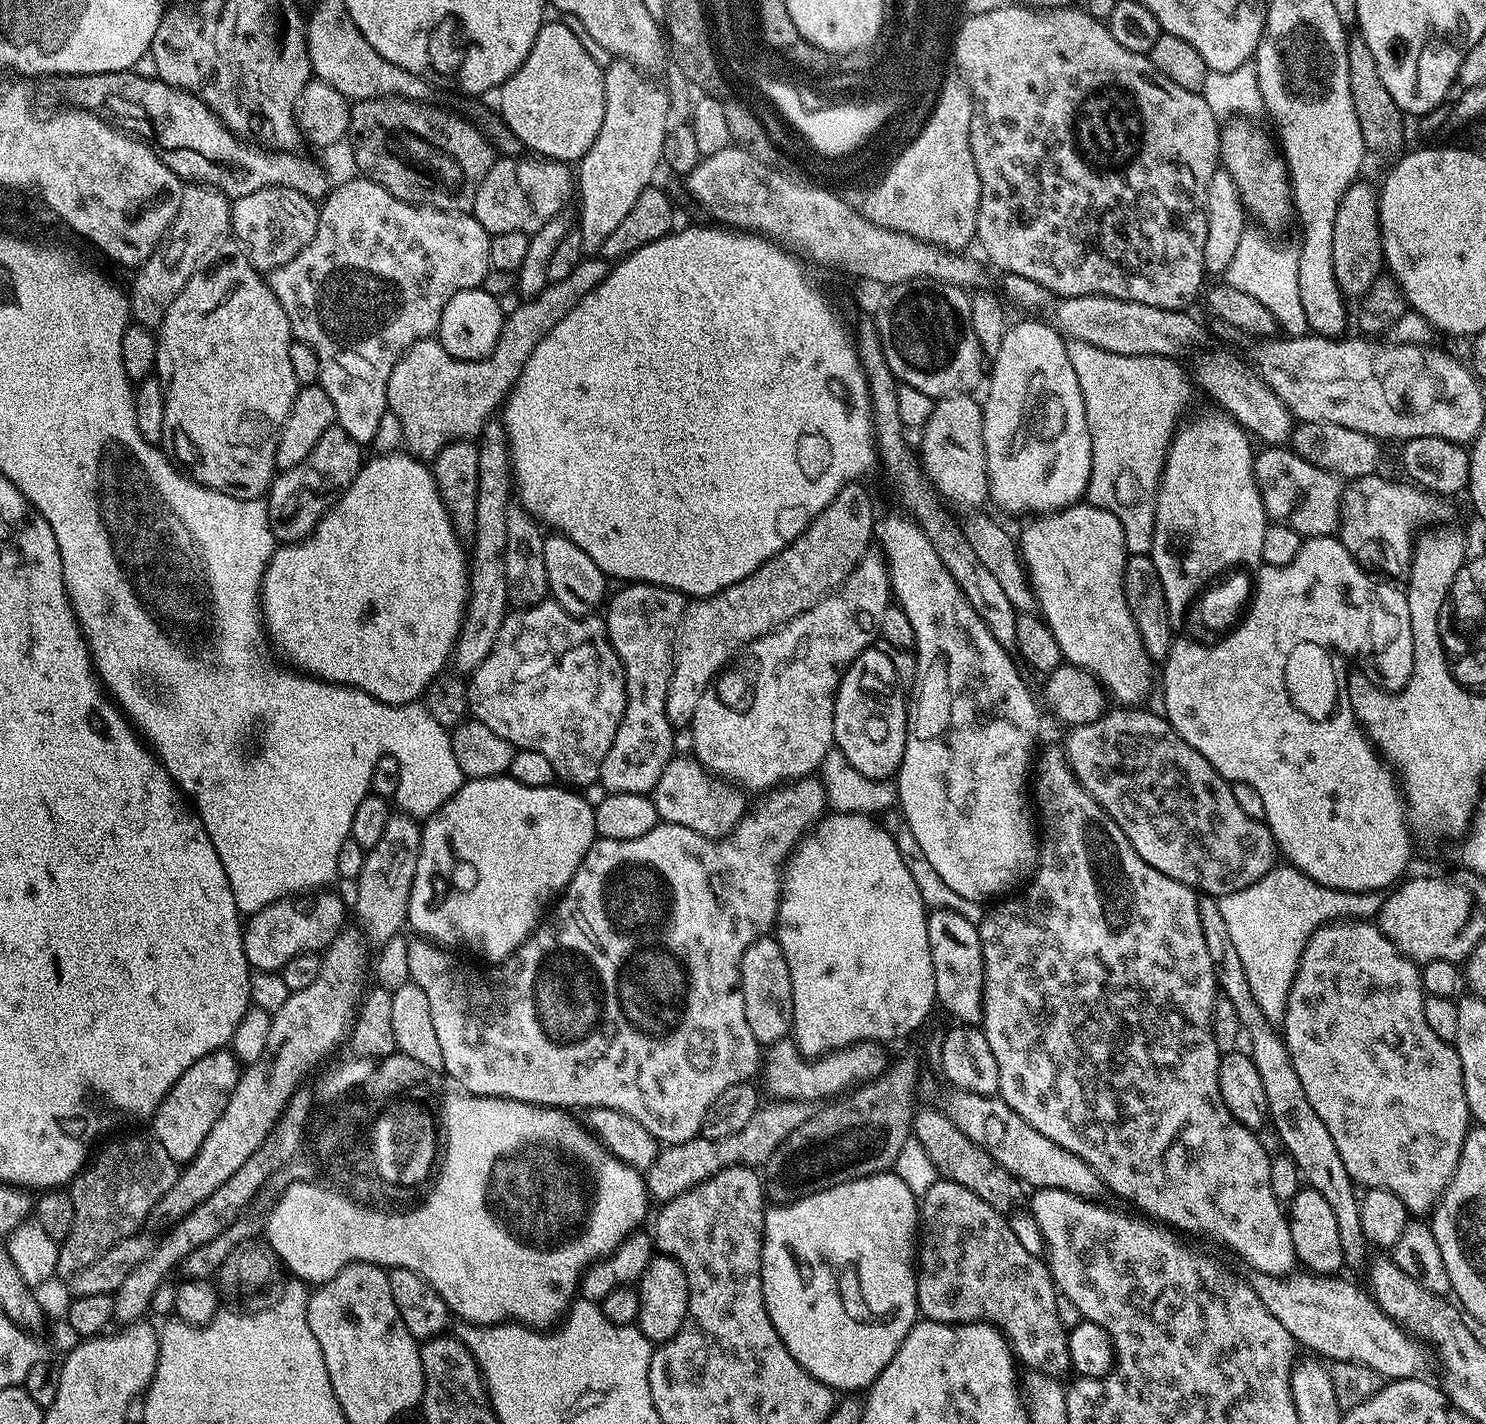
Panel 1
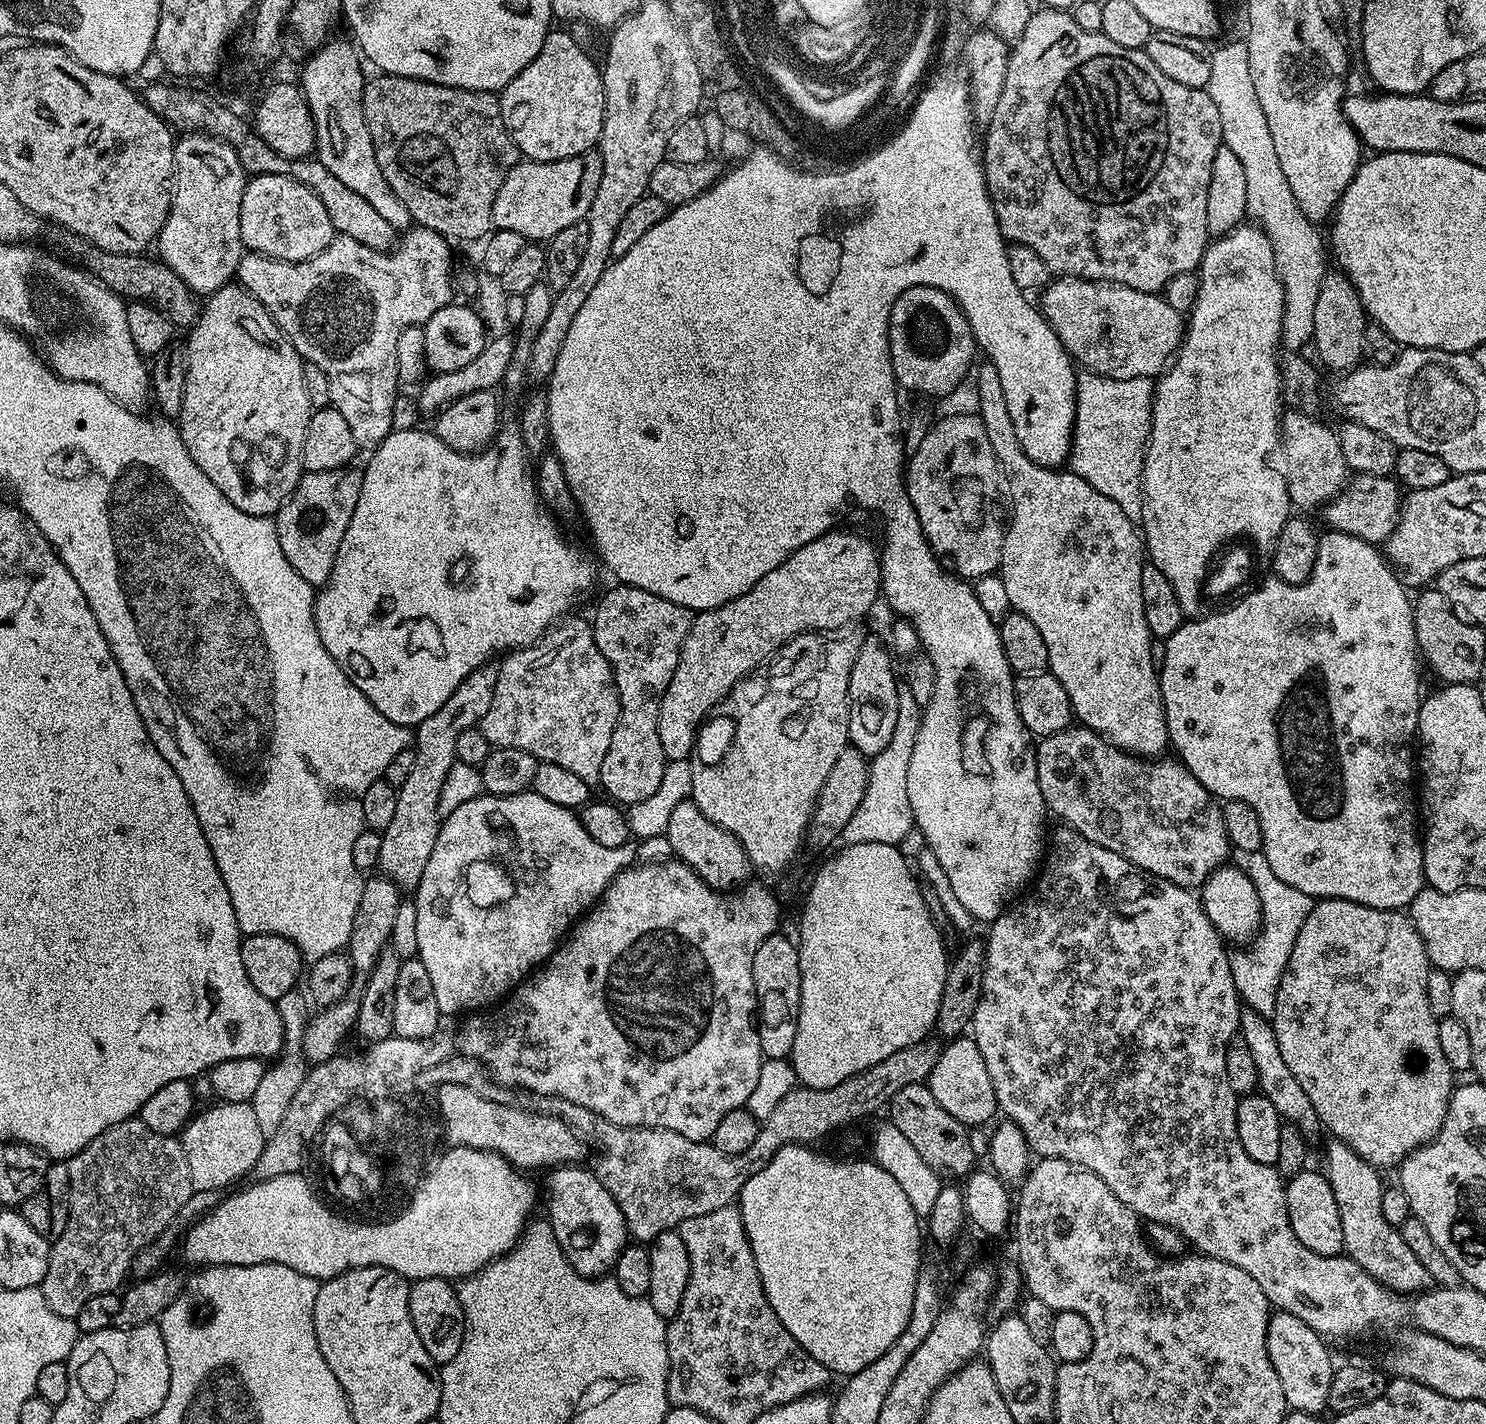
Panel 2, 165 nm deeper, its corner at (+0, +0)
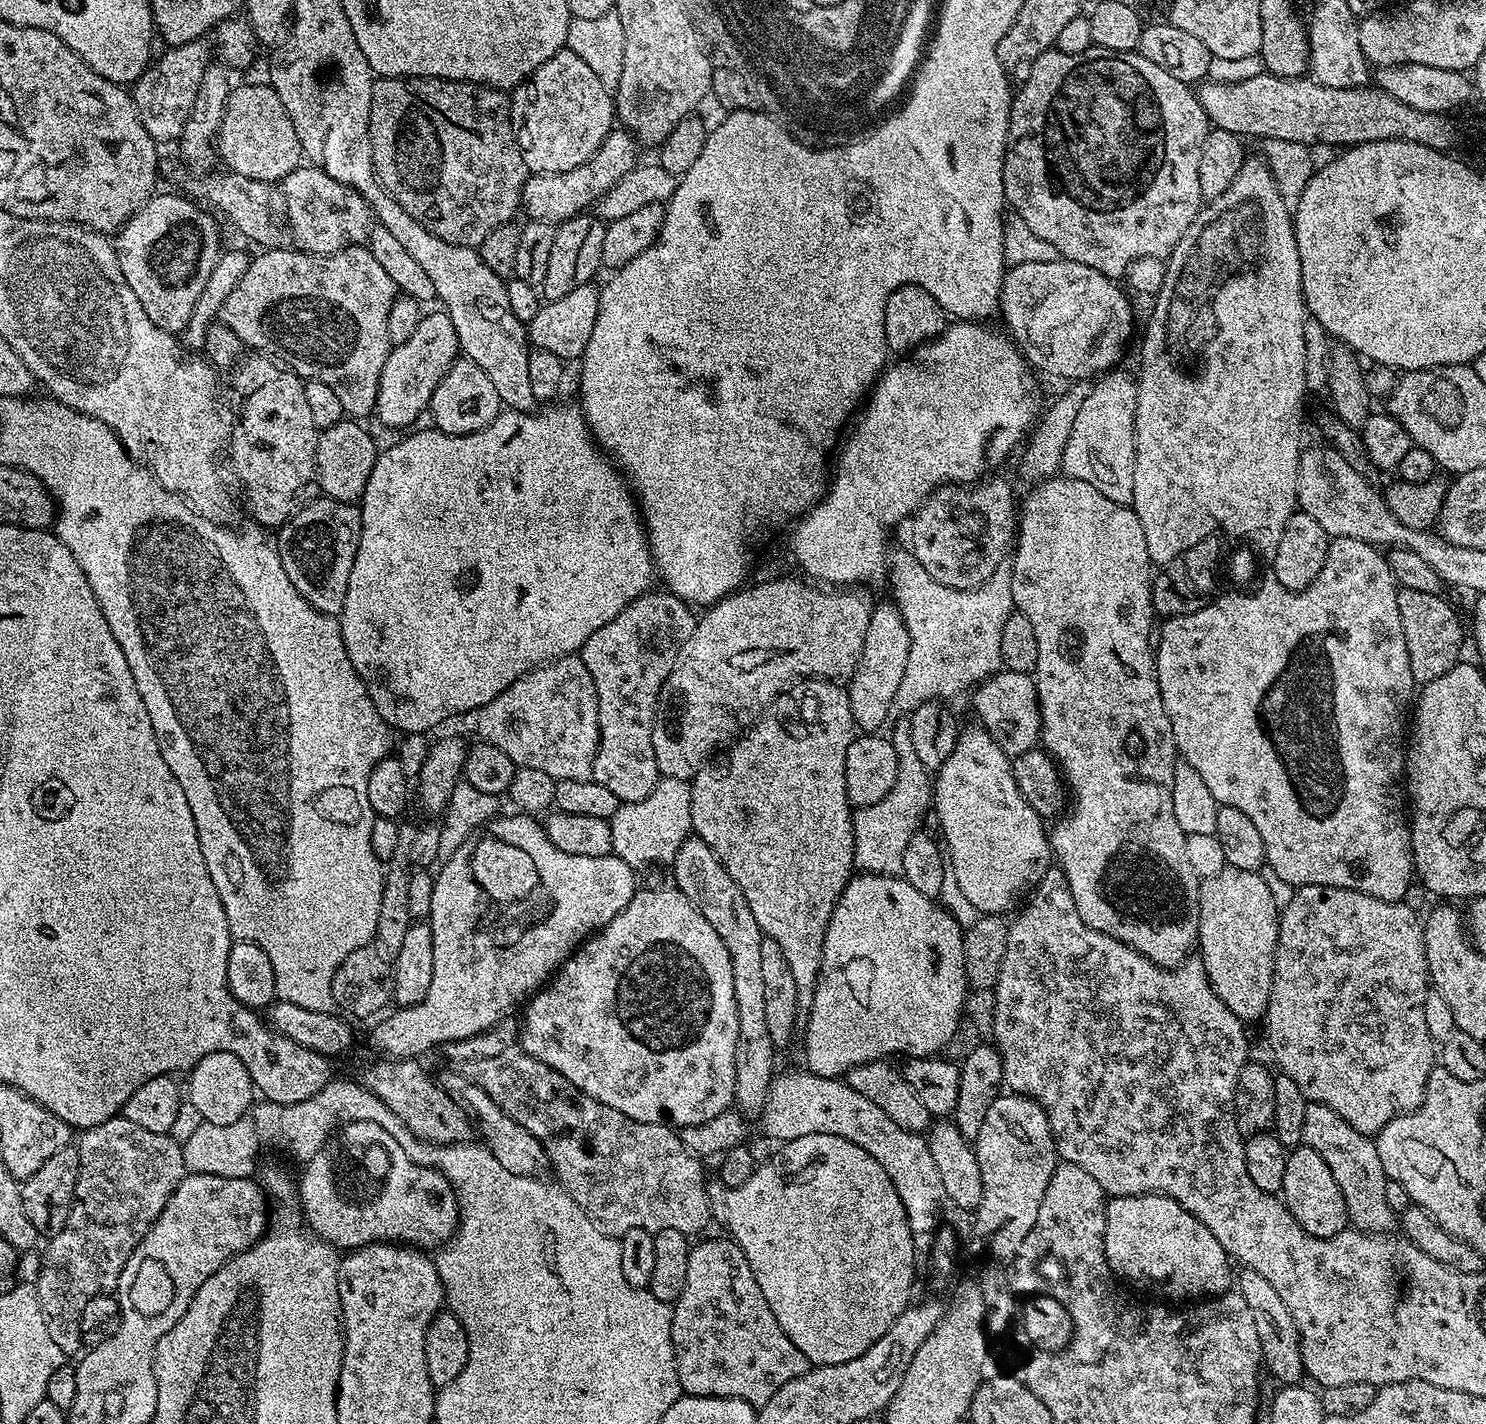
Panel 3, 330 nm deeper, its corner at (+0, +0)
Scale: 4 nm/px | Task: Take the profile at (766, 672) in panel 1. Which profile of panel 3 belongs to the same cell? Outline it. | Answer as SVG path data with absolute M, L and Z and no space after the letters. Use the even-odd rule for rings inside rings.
M805 678L791 689L792 696L783 697L784 704L788 708L796 708L796 716L804 724L787 724L780 716L761 715L760 719L743 733L742 738L735 741L732 753L728 756L728 765L724 772L715 776L709 770L701 770L697 776L693 776L690 783L692 787L692 829L695 835L700 837L710 850L726 866L730 878L738 882L738 890L746 894L746 902L750 905L750 914L754 914L754 922L758 922L760 931L767 939L778 942L782 949L782 955L786 957L786 966L790 966L790 974L794 978L794 990L796 991L796 1007L800 1010L811 1008L814 1002L814 990L820 973L822 962L822 946L826 938L826 926L832 917L832 911L840 901L842 890L854 875L854 826L852 825L853 807L848 802L846 794L846 750L850 750L850 742L854 739L854 725L852 723L852 711L850 710L850 698L847 691L837 681L823 678Z

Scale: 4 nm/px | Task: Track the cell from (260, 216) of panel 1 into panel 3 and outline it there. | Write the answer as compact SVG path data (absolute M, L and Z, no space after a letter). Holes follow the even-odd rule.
M298 167L279 181L278 192L279 188L284 195L284 216L292 231L291 243L299 251L329 256L343 248L363 245L371 237L374 217L362 194L342 182L334 182L320 168Z

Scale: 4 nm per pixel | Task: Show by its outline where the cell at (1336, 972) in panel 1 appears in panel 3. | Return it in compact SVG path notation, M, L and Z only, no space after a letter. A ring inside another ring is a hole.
M1301 884L1293 891L1290 902L1279 913L1276 957L1273 960L1273 980L1270 986L1269 1004L1262 1017L1262 1024L1268 1027L1268 1048L1276 1059L1275 1067L1283 1075L1294 1078L1298 1090L1311 1103L1330 1106L1330 1110L1342 1114L1354 1130L1375 1137L1396 1116L1412 1112L1424 1100L1426 1082L1433 1068L1438 1064L1438 1048L1430 1038L1422 1006L1426 1006L1426 994L1430 990L1424 926L1421 917L1410 906L1398 900L1379 900L1365 892L1355 892L1338 886Z

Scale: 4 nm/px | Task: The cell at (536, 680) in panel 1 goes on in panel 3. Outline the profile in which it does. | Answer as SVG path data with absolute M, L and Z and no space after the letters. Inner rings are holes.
M579 655L558 656L531 672L522 674L509 688L502 690L487 706L475 713L476 732L481 741L498 746L506 758L521 768L542 770L555 780L590 780L594 770L594 754L600 741L598 726L598 694L590 670L580 661Z

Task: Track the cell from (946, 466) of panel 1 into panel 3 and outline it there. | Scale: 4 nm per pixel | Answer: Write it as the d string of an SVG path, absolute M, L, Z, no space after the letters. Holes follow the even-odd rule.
M984 478L967 486L944 484L925 498L911 517L912 545L910 551L916 556L930 578L945 587L970 590L982 586L998 564L1009 555L1018 531L1018 500L1012 497L1012 488L1004 480Z

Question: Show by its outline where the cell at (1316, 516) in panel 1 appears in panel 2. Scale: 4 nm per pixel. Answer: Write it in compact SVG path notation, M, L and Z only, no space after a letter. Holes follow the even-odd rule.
M1362 472L1353 475L1340 495L1324 505L1322 515L1331 531L1350 534L1354 538L1362 538L1368 544L1380 546L1387 541L1398 522L1401 503L1402 488L1392 476L1375 476Z

